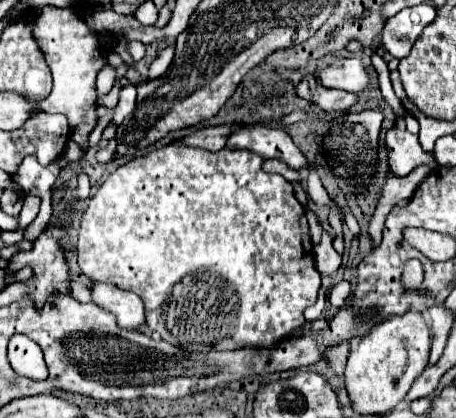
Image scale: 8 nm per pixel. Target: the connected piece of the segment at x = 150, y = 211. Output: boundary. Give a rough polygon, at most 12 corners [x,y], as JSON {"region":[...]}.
{"region":[[248,149],[118,167],[78,265],[186,351],[270,347],[320,273]]}

